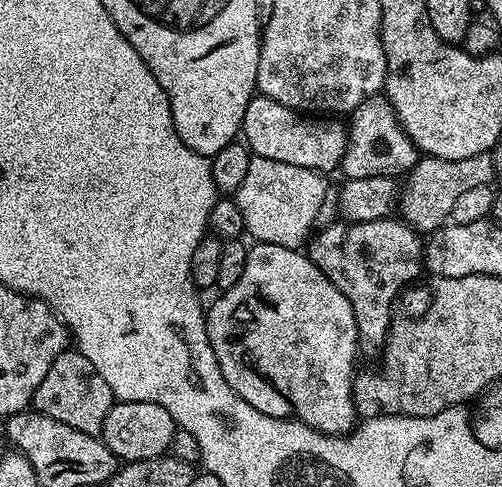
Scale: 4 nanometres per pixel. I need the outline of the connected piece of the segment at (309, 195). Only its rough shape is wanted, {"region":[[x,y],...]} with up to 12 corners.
{"region":[[253,156],[245,232],[301,248],[328,192],[312,168]]}

